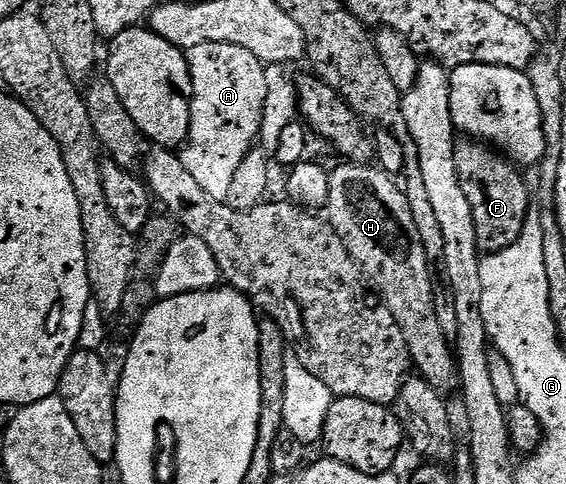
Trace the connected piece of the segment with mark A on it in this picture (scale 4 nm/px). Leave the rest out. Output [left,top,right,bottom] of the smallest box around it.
[179,43,266,200]

